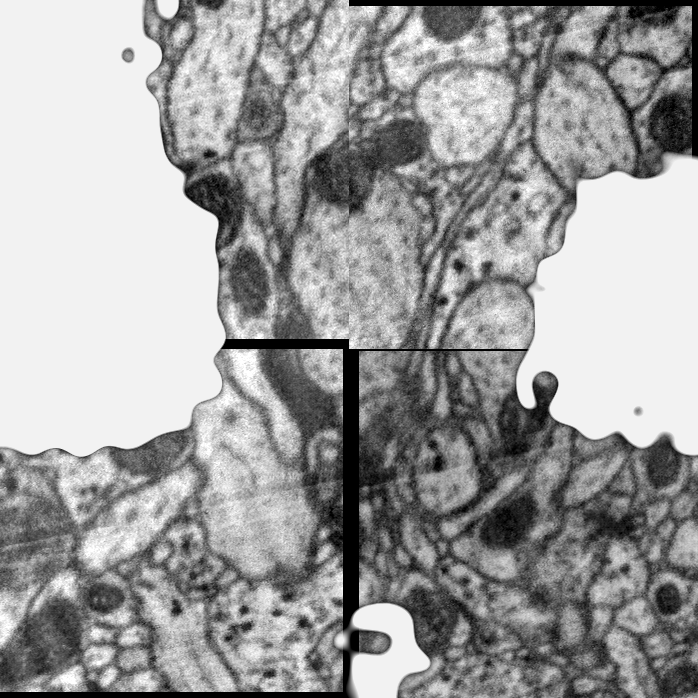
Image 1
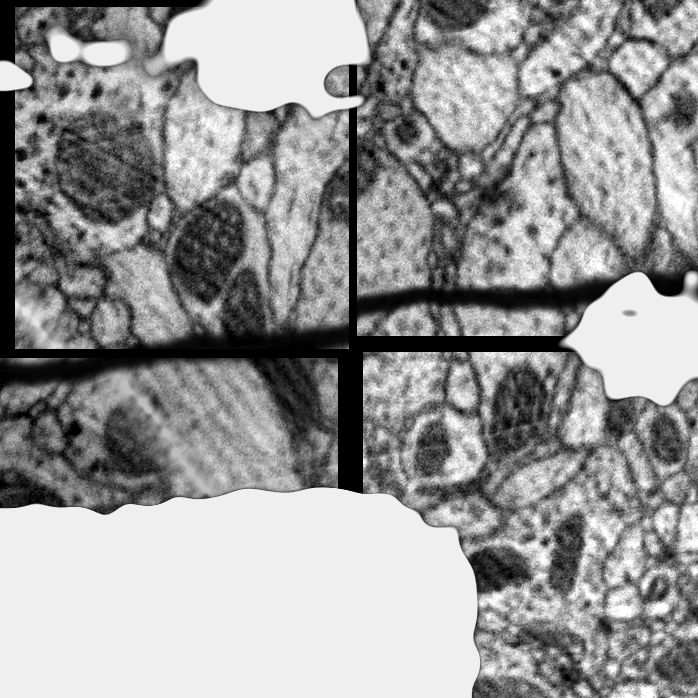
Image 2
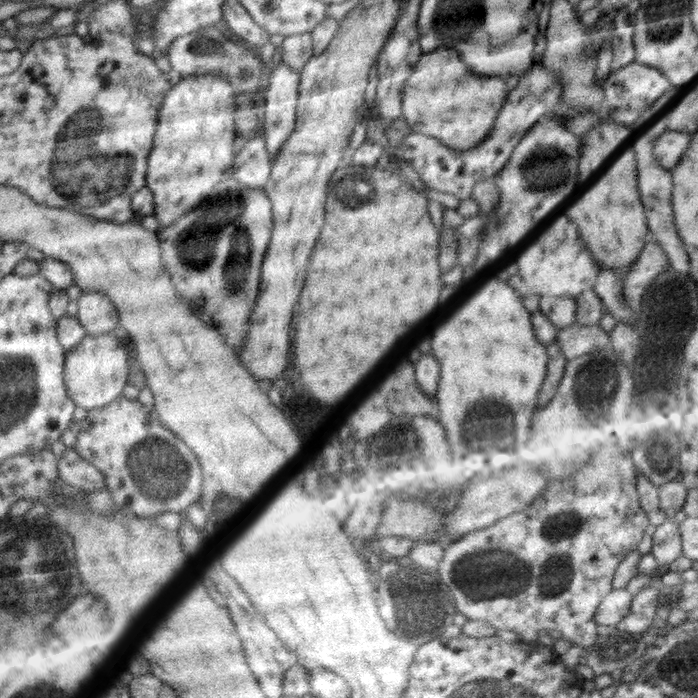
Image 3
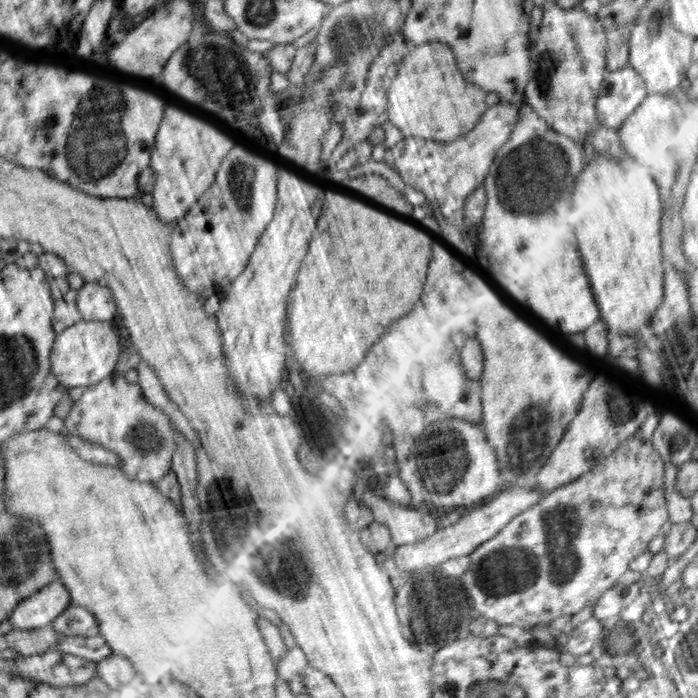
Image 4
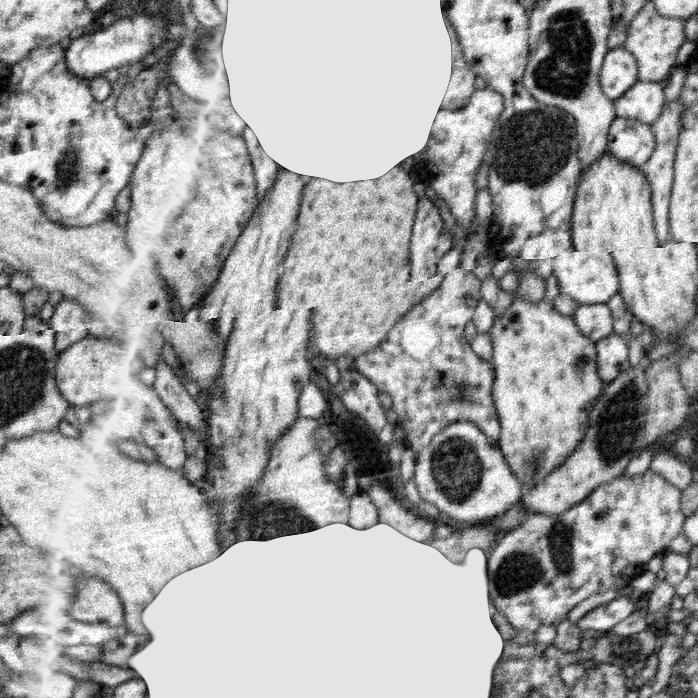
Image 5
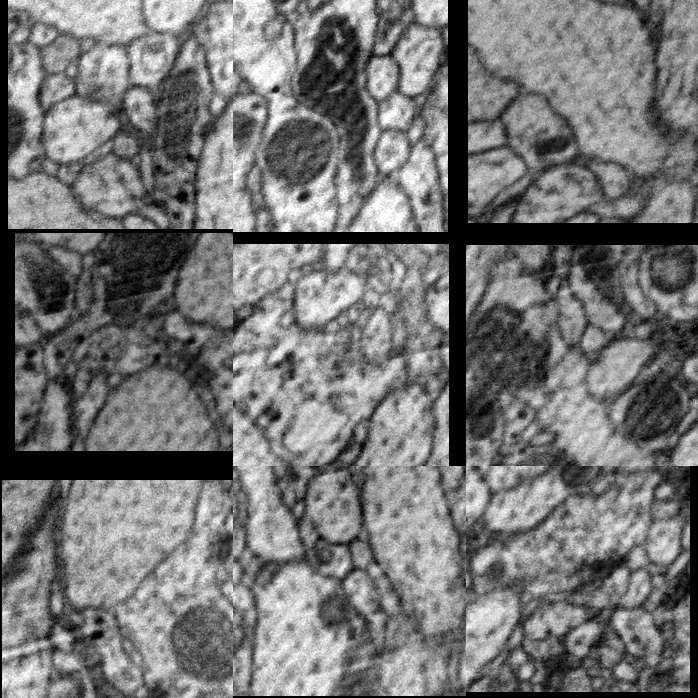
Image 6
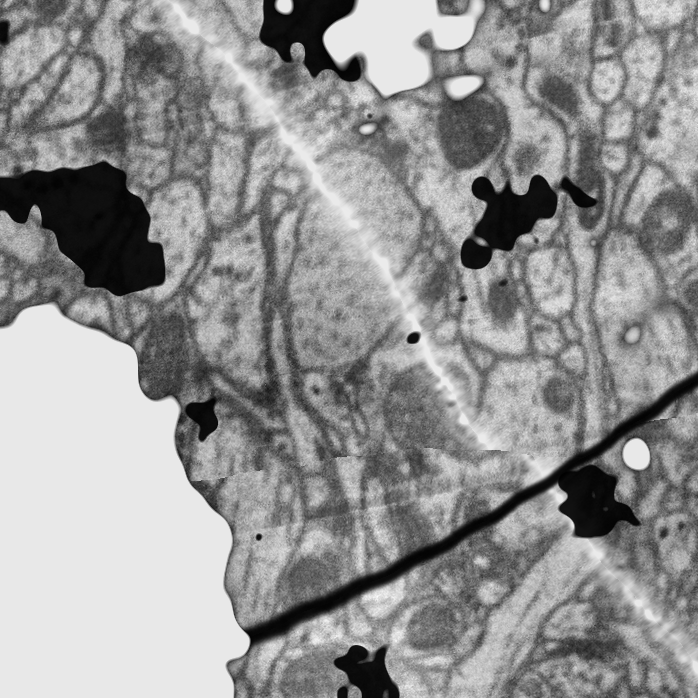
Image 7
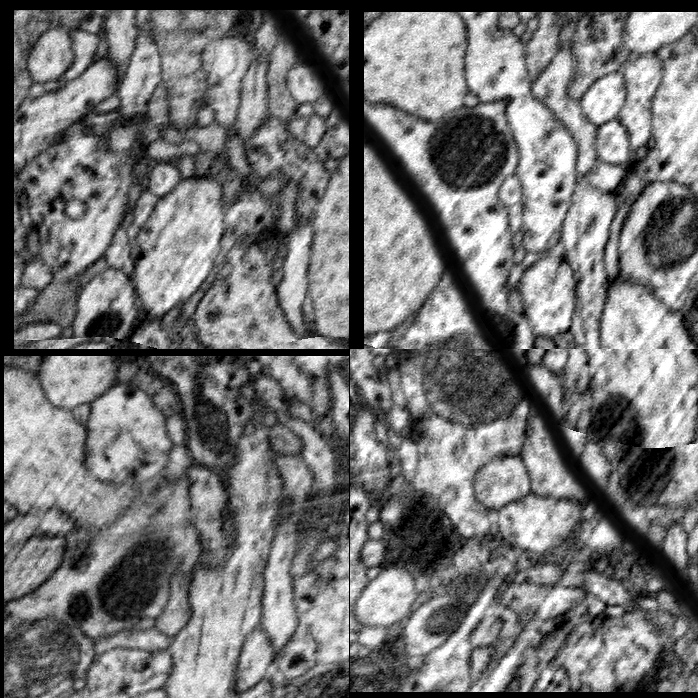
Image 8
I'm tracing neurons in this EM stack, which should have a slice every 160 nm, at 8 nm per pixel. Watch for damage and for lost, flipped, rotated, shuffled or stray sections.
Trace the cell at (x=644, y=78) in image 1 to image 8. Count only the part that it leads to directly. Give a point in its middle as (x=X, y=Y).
(x=603, y=102)

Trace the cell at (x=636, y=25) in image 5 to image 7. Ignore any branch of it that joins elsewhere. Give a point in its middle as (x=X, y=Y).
(x=644, y=57)

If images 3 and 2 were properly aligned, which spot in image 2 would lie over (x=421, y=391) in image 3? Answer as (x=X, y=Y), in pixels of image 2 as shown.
(x=456, y=385)

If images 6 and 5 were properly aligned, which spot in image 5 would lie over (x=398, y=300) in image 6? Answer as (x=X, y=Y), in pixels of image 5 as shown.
(x=162, y=68)

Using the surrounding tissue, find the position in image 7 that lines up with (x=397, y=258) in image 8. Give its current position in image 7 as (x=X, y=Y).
(x=370, y=280)

